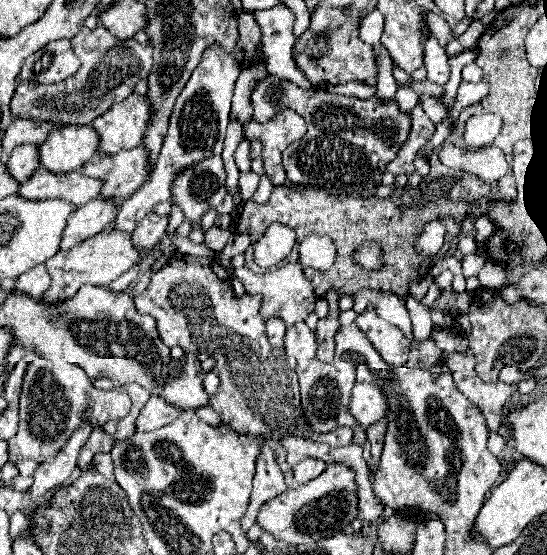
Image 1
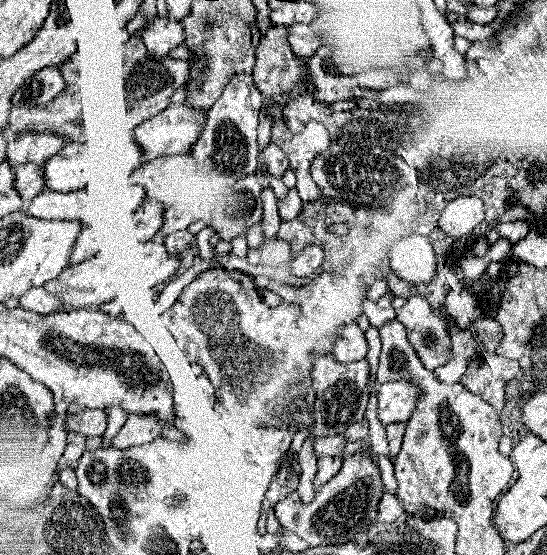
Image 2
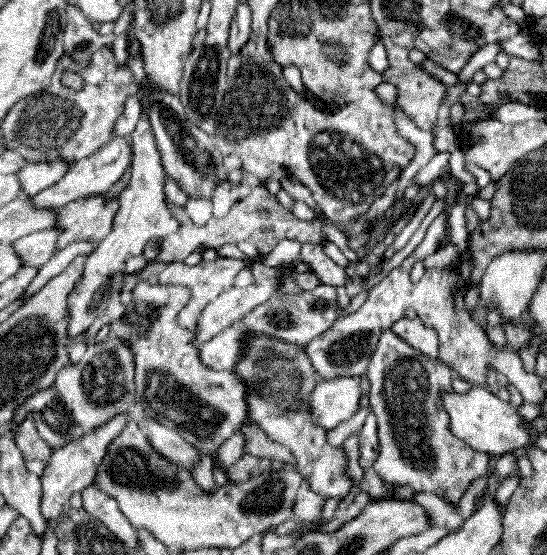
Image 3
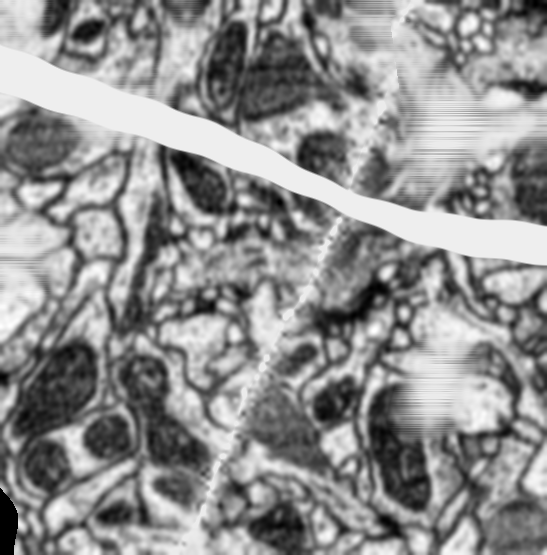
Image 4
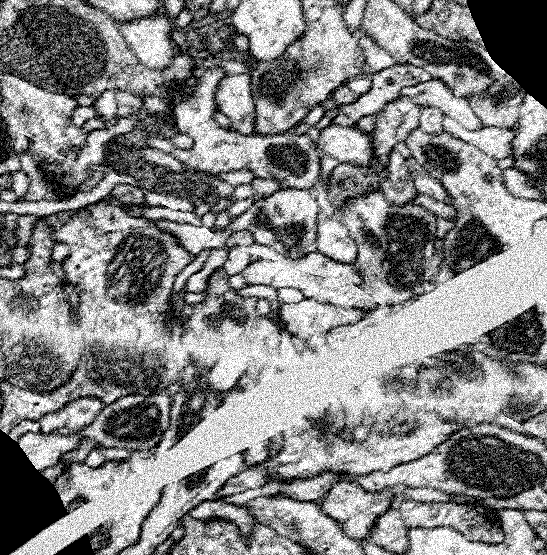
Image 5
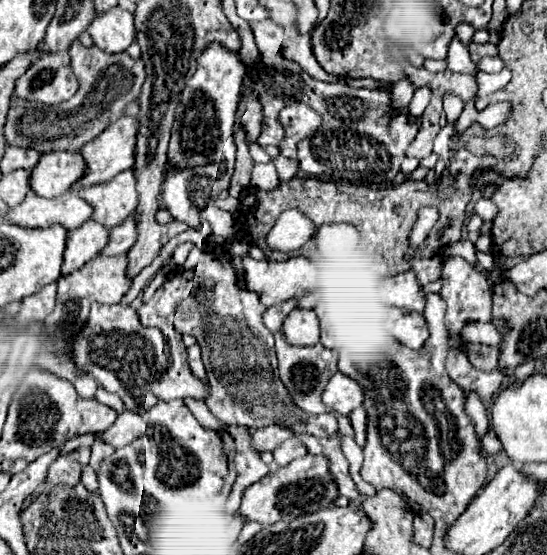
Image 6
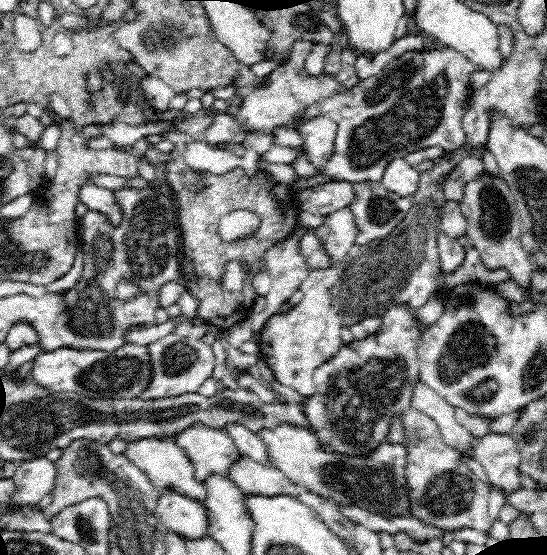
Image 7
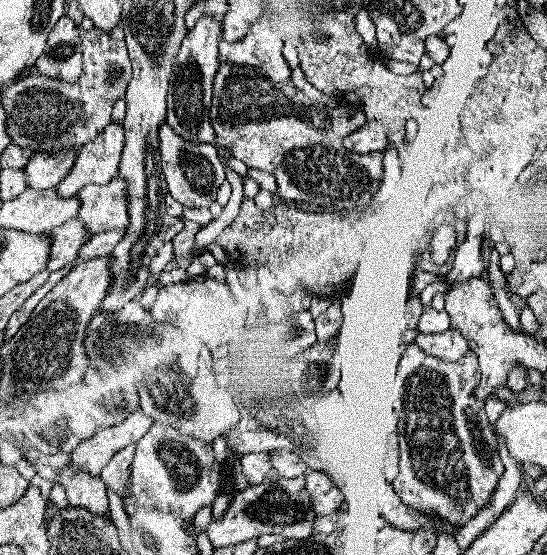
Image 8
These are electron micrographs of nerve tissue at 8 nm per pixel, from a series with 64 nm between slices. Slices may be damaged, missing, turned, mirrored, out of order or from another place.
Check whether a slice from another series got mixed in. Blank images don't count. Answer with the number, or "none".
none

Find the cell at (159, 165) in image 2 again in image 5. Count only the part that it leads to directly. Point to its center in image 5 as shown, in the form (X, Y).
(354, 509)

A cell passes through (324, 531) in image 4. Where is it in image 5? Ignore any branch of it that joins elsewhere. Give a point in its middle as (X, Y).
(430, 120)

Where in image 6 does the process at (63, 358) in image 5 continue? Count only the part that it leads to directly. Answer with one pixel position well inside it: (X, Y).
(351, 45)

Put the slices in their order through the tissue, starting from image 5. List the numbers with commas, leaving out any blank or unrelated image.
5, 3, 4, 8, 7, 6, 1, 2

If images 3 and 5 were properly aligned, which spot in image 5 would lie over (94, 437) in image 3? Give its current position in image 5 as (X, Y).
(508, 372)

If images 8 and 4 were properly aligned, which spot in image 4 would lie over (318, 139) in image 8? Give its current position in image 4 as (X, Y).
(336, 131)

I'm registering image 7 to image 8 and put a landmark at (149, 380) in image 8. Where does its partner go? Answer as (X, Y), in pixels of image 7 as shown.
(387, 396)

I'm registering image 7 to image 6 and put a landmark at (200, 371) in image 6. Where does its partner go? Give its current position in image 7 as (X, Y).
(378, 326)

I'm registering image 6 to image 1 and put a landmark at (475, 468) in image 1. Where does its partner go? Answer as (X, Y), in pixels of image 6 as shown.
(466, 464)

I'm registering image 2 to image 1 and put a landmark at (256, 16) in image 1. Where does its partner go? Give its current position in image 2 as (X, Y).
(280, 31)

